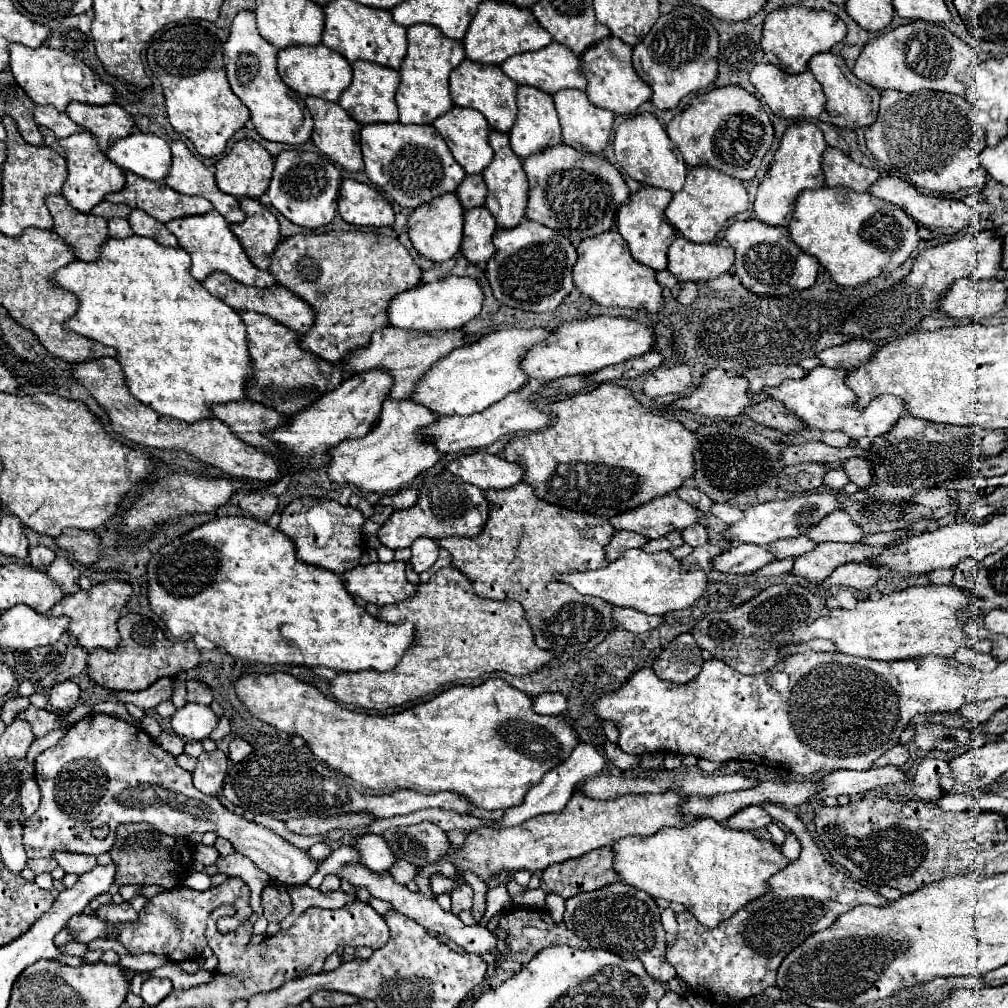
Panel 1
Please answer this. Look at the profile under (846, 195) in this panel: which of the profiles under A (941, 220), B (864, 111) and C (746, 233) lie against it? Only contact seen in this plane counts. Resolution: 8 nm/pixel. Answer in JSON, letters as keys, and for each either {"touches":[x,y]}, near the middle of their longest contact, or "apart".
{"A":{"touches":[895,205]},"B":"apart","C":{"touches":[800,247]}}

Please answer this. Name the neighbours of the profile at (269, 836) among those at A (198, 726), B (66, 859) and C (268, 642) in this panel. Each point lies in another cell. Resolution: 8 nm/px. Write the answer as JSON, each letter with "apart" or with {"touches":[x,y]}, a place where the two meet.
{"A":"apart","B":{"touches":[75,853]},"C":"apart"}

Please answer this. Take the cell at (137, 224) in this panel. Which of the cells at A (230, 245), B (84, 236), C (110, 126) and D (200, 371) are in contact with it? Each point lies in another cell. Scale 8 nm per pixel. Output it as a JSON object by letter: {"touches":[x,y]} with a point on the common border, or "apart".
{"A":{"touches":[172,233]},"B":"apart","C":"apart","D":{"touches":[156,240]}}

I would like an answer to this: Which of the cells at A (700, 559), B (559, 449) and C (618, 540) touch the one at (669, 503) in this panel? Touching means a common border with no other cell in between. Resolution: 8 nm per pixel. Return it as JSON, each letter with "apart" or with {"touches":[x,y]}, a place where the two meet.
{"A":"apart","B":{"touches":[642,503]},"C":{"touches":[632,532]}}

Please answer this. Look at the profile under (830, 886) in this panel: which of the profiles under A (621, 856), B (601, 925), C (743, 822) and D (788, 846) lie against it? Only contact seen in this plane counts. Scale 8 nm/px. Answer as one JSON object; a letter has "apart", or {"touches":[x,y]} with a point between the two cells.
{"A":{"touches":[741,907]},"B":{"touches":[670,962]},"C":{"touches":[766,811]},"D":{"touches":[800,845]}}

